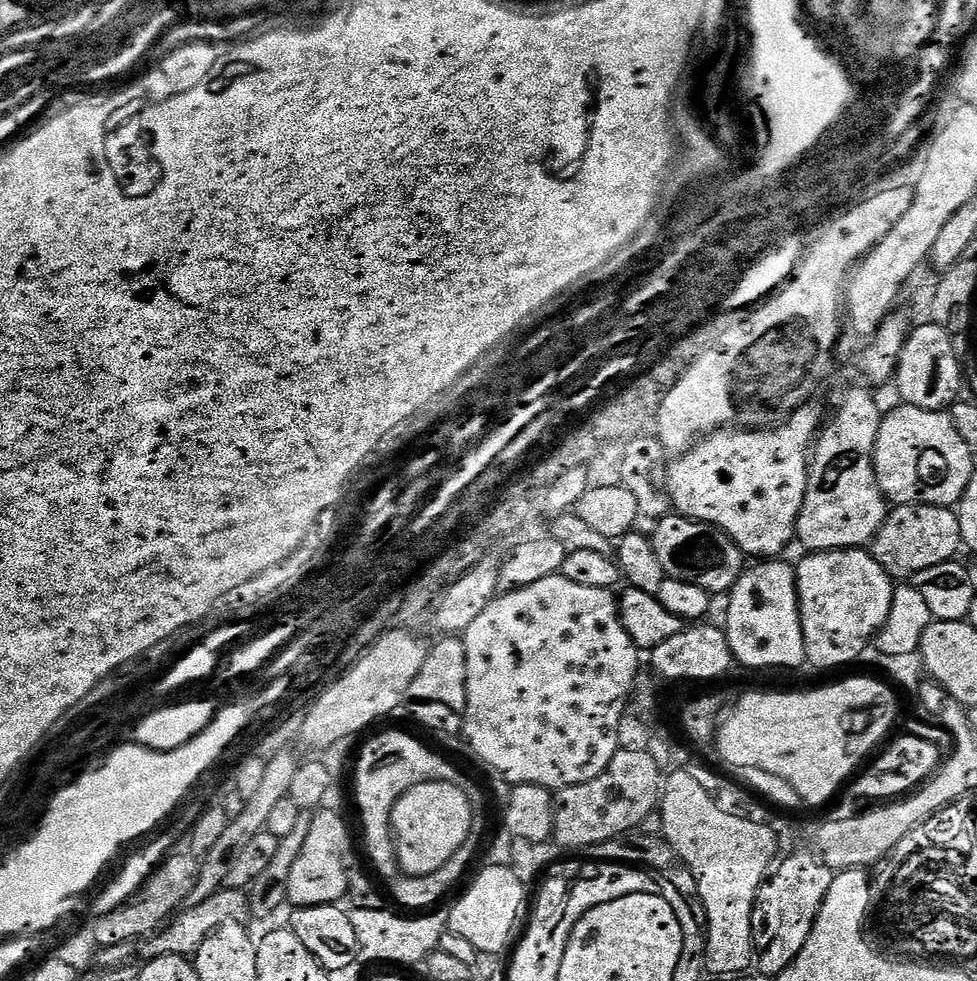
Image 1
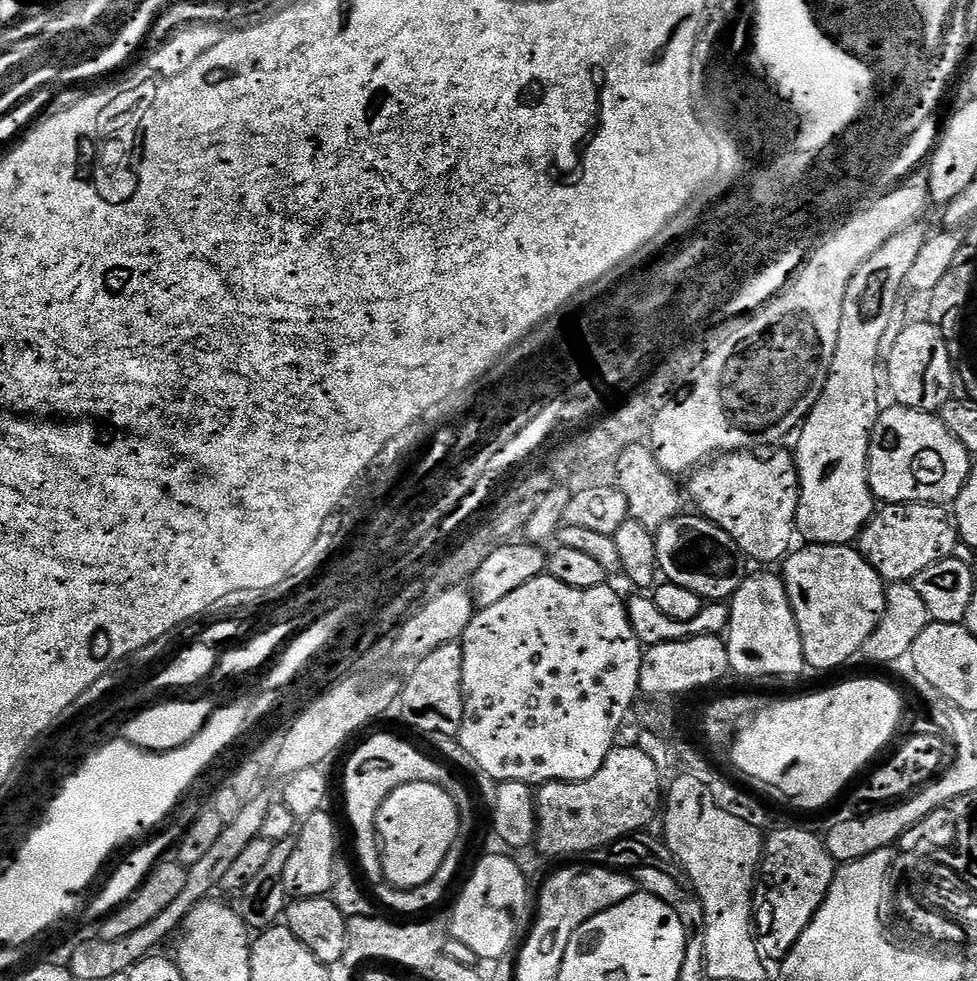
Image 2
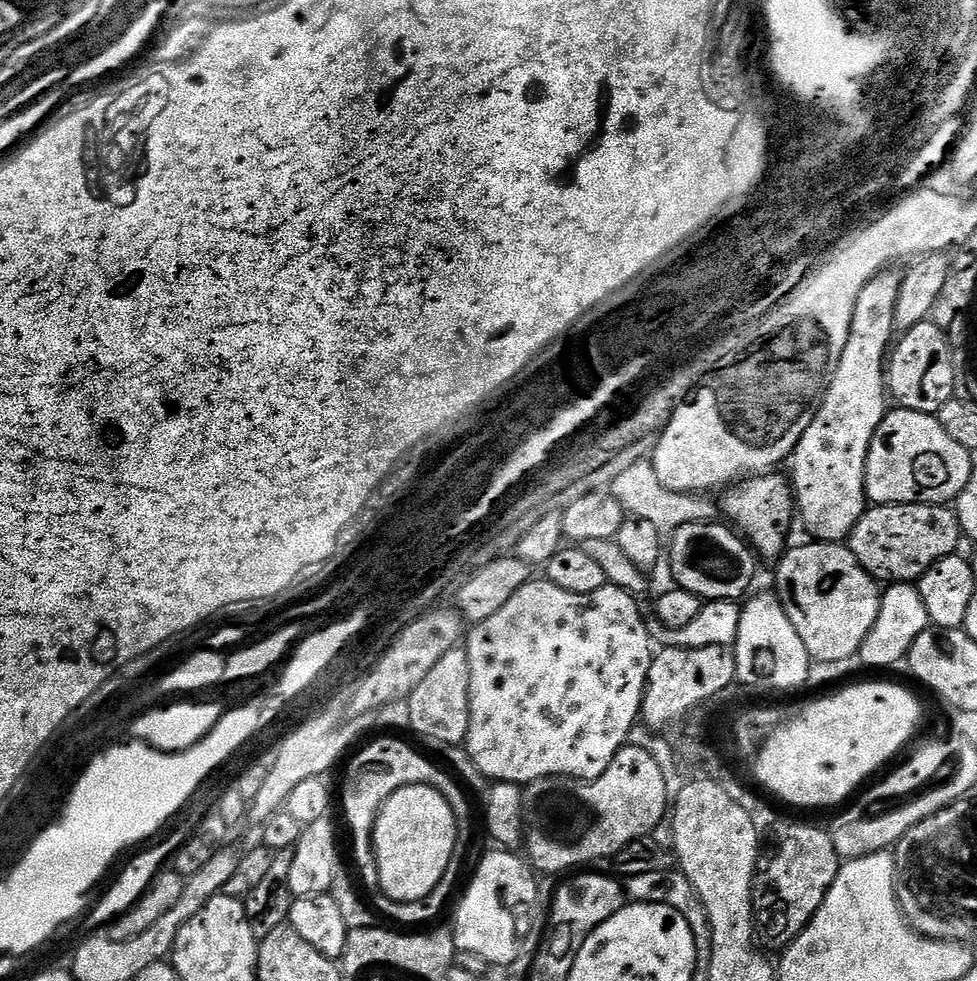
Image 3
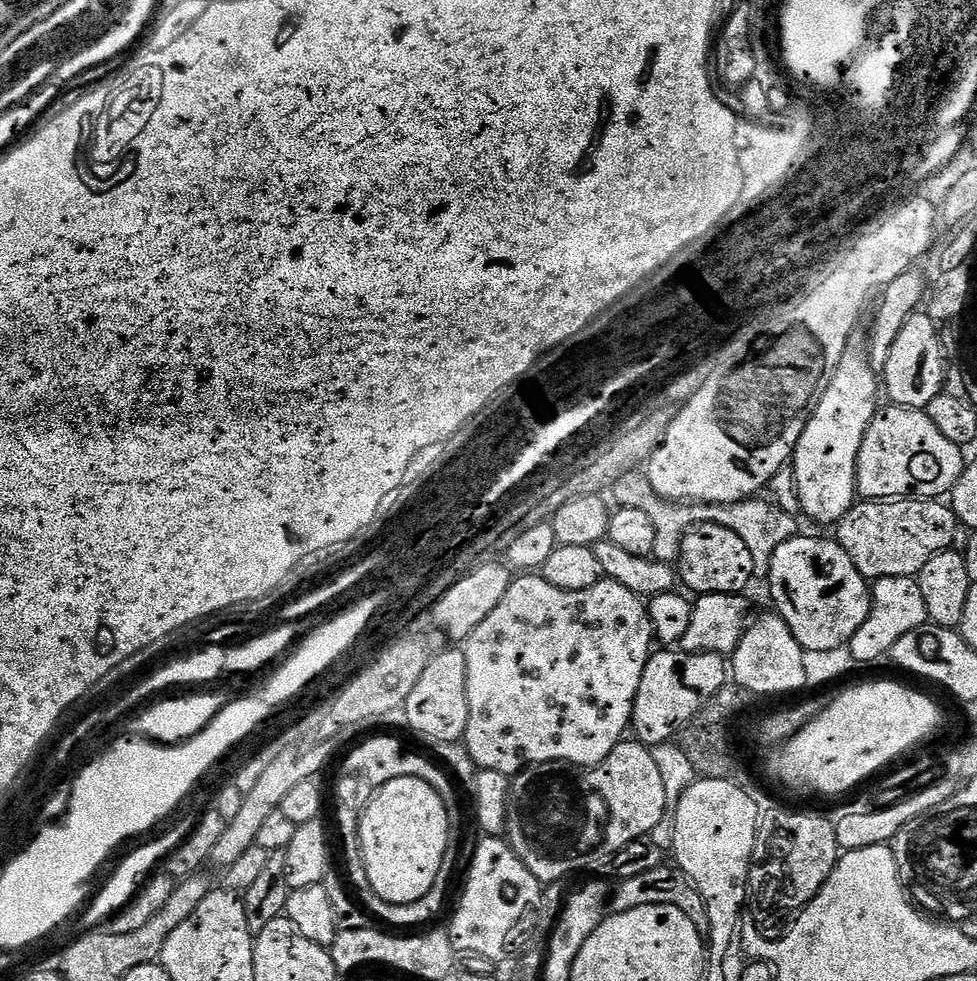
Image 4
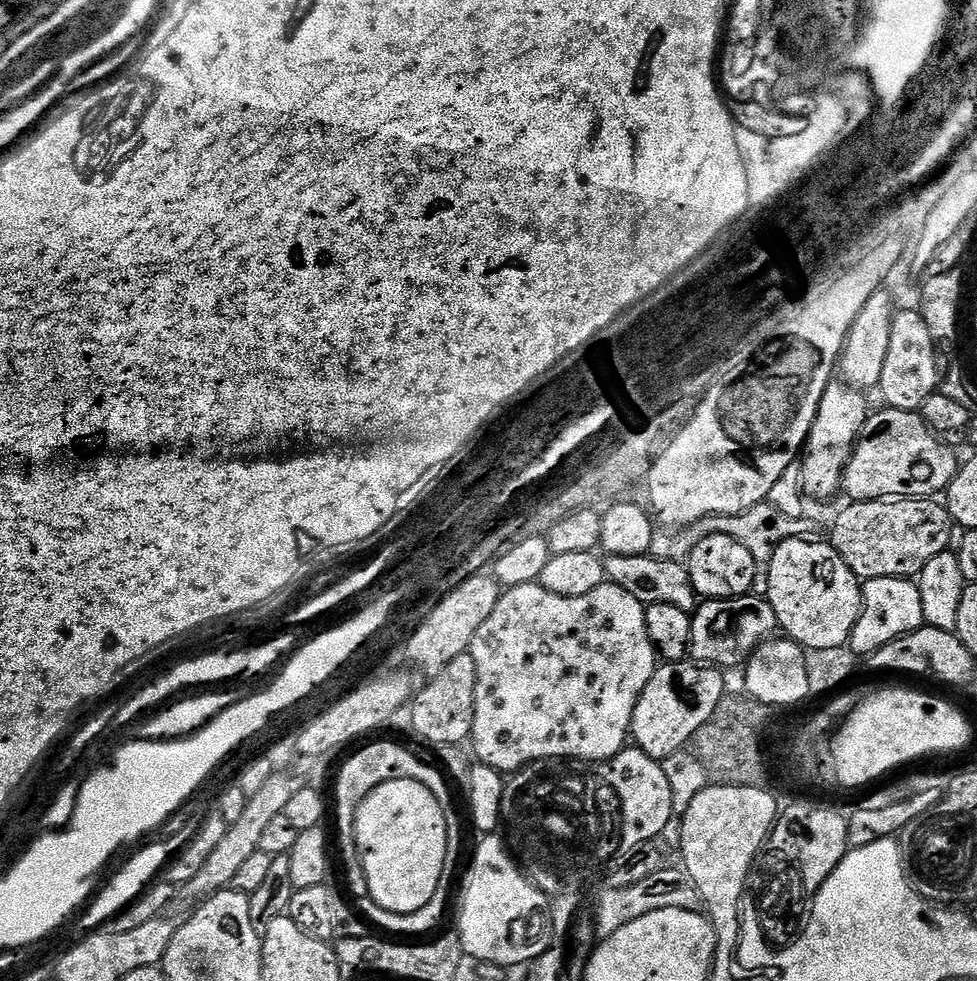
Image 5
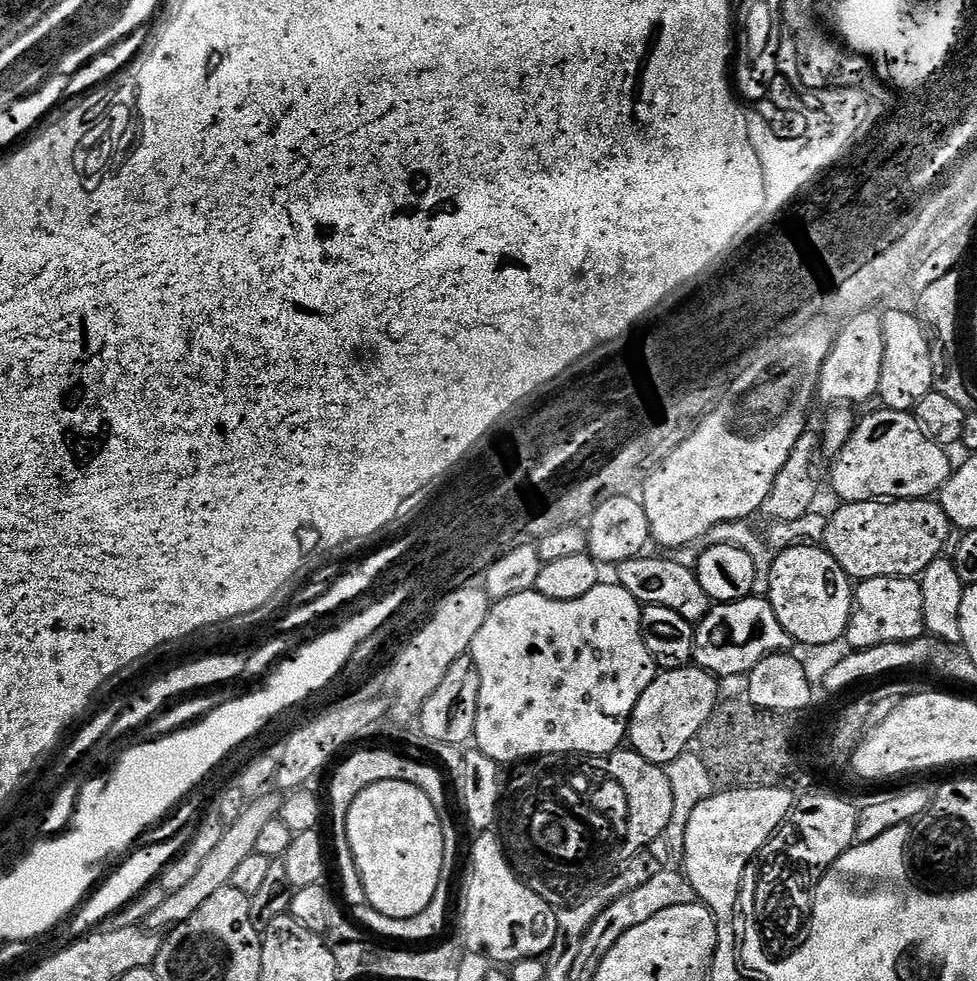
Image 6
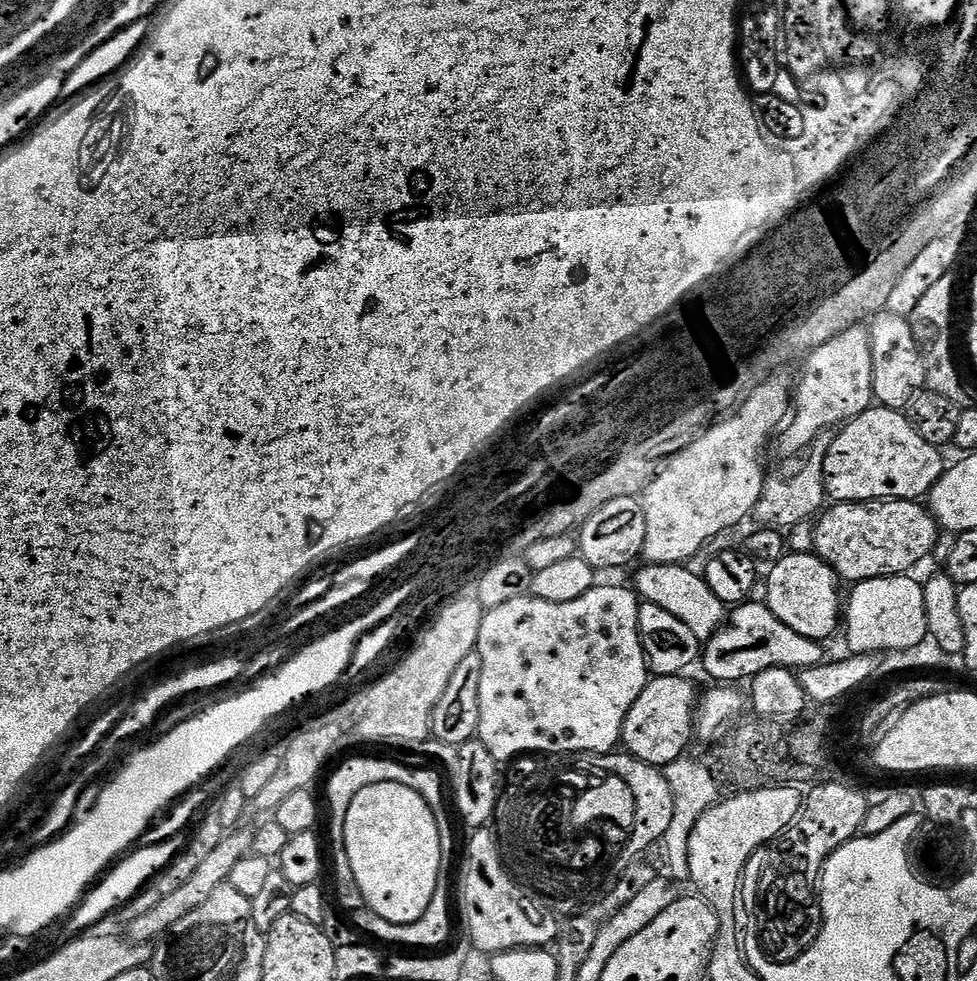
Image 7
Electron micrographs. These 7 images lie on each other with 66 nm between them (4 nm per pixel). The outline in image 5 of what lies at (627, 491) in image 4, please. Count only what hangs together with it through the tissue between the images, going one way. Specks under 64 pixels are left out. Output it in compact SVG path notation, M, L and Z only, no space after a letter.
M765 502L751 507L750 510L746 510L740 515L707 516L706 518L699 519L698 522L692 523L689 527L677 529L673 532L655 531L651 538L649 555L662 561L674 561L681 564L687 561L690 551L694 550L694 547L696 547L698 542L702 542L704 537L718 533L732 537L736 541L741 542L742 546L745 546L746 550L749 550L754 557L755 572L754 583L751 586L751 595L766 598L769 594L769 570L774 550L786 540L813 537L818 534L816 533L817 530L817 522L809 518L809 516L801 518L788 517L769 502Z

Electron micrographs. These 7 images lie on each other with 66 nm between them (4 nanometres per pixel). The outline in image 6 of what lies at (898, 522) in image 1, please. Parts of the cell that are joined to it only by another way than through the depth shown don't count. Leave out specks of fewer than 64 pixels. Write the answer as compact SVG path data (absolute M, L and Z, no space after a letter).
M877 498L853 504L841 503L836 513L828 516L823 547L842 566L842 570L853 581L869 580L870 578L894 578L906 576L919 577L921 572L930 566L930 562L941 559L944 547L948 544L948 535L954 532L954 526L944 513L944 507L932 498L923 500L890 500L885 502Z

